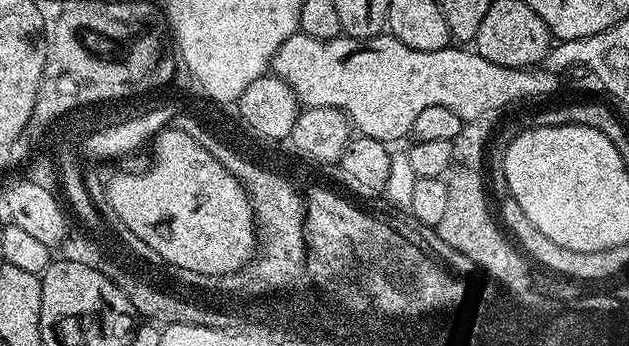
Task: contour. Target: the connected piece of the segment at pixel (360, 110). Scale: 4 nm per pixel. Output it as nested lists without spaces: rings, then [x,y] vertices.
[[[301,32],[293,34],[284,40],[284,44],[280,44],[272,63],[272,72],[284,80],[292,92],[296,92],[303,107],[336,108],[346,114],[353,129],[360,132],[361,137],[375,138],[387,144],[394,144],[397,138],[407,137],[412,124],[416,124],[416,116],[420,116],[424,108],[440,104],[442,108],[452,108],[452,112],[456,112],[456,116],[463,120],[475,118],[484,112],[502,112],[505,106],[522,102],[525,98],[549,99],[546,97],[558,90],[559,78],[557,73],[545,68],[517,70],[492,64],[473,49],[459,48],[454,44],[436,52],[420,52],[416,48],[408,48],[408,44],[400,44],[400,40],[396,40],[389,32],[383,32],[376,38],[339,36],[328,40],[316,40],[316,36]]]

